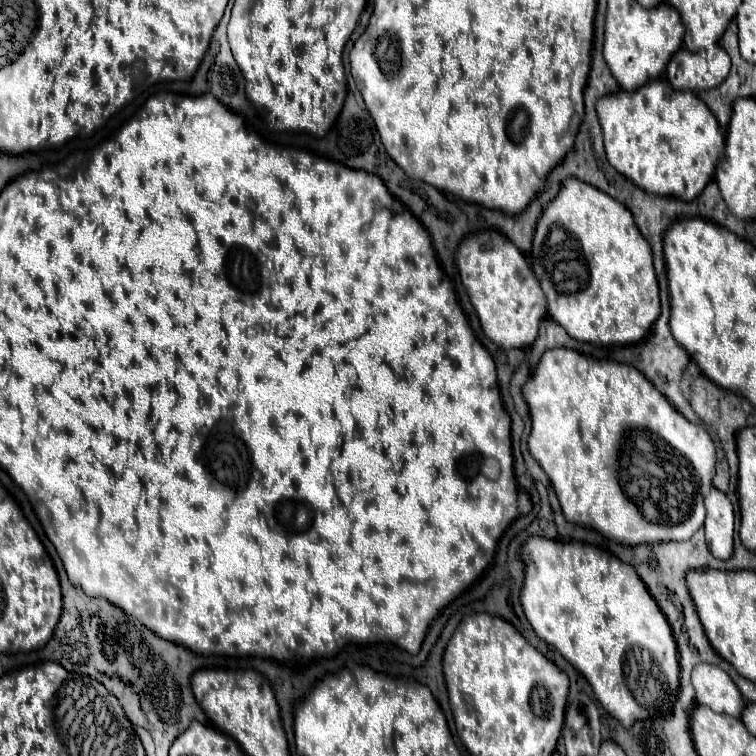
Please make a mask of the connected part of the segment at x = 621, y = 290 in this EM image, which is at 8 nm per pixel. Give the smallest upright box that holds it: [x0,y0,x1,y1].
[527,178,659,346]

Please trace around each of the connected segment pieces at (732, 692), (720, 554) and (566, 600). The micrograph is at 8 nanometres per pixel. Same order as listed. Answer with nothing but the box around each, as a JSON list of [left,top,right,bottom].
[[693,664,745,718],[703,490,733,560],[521,536,679,726]]

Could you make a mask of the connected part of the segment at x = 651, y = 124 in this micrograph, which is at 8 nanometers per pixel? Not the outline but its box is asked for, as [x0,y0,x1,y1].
[597,80,725,200]

